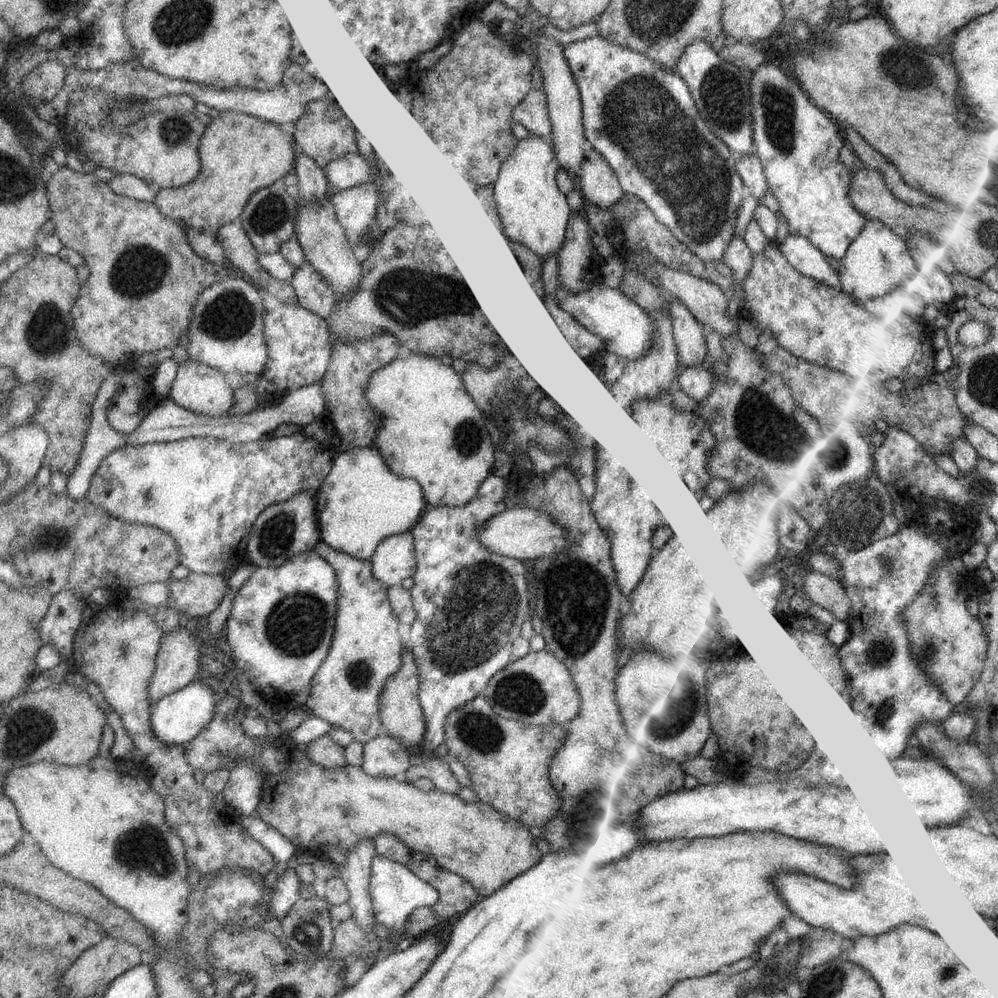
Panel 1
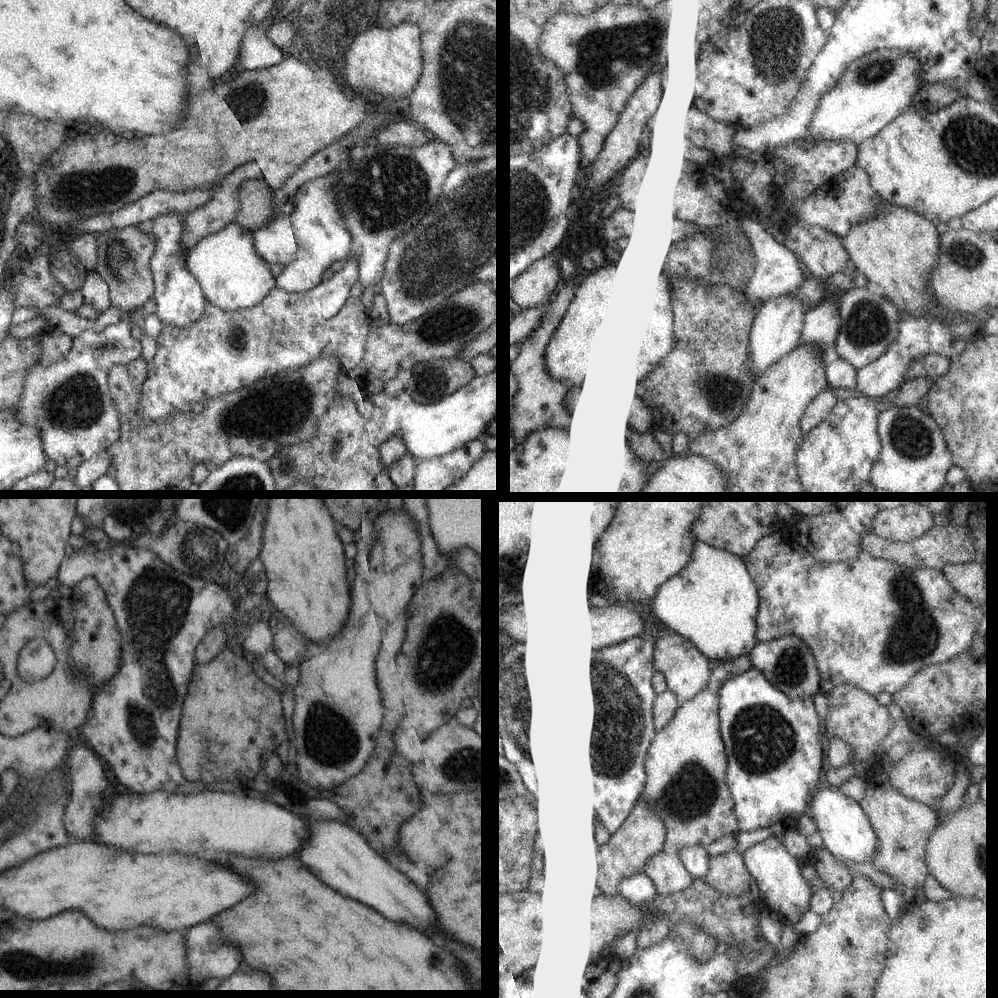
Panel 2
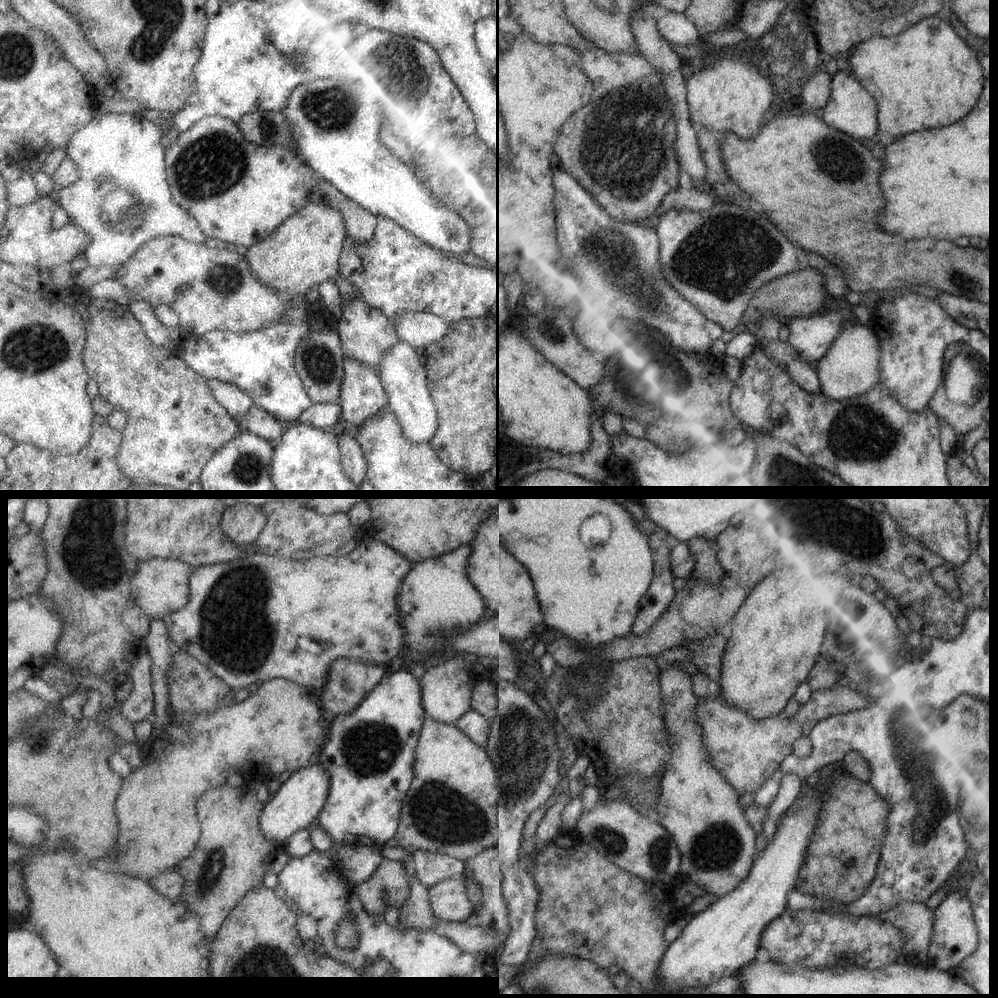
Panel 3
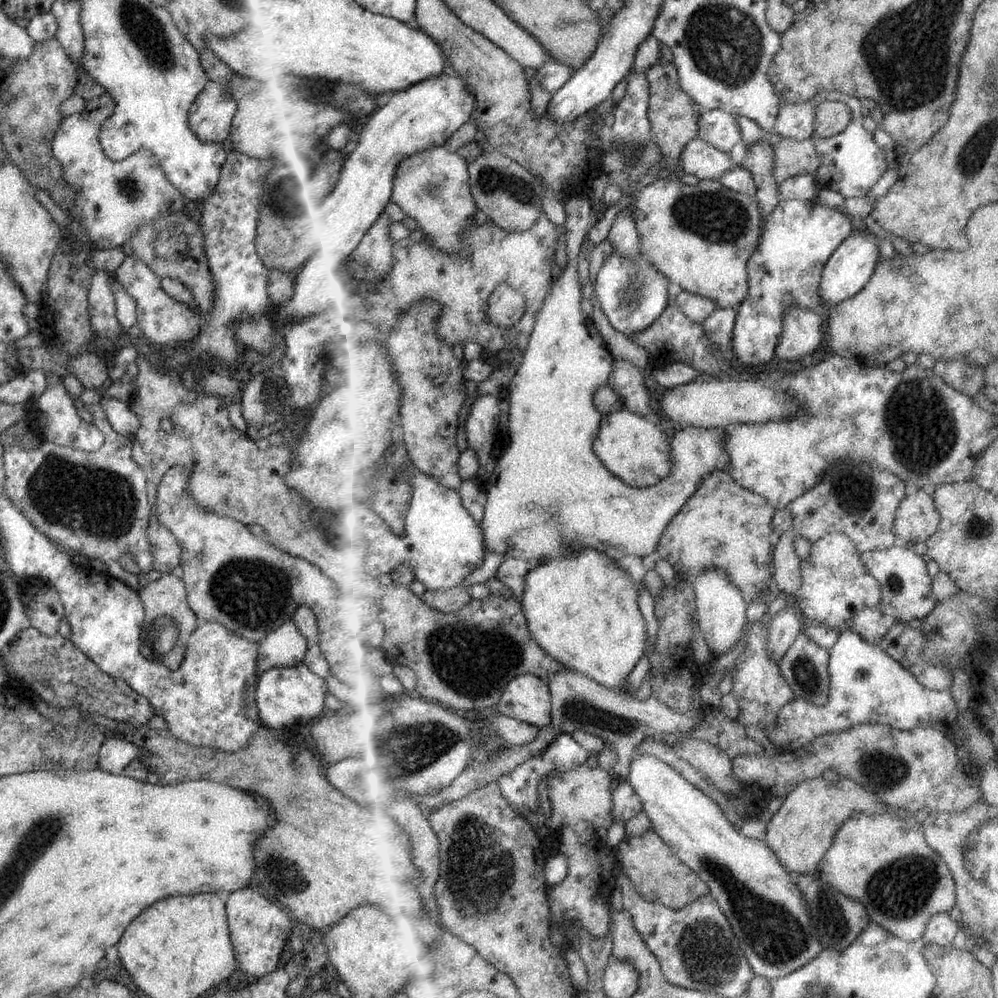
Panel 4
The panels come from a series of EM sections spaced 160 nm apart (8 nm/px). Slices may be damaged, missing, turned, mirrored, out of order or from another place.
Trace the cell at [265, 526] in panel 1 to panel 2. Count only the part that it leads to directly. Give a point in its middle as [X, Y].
[786, 663]

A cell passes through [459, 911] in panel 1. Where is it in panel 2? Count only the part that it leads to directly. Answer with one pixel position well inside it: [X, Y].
[595, 983]

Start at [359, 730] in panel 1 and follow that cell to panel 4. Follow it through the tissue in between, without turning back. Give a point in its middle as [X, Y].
[698, 236]

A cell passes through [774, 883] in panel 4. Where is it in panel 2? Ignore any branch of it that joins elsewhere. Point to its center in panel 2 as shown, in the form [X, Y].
[871, 91]

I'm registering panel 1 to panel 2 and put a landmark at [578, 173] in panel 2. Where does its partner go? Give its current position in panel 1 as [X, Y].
[576, 72]

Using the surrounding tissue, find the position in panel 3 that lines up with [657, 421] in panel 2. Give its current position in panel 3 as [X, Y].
[505, 461]

